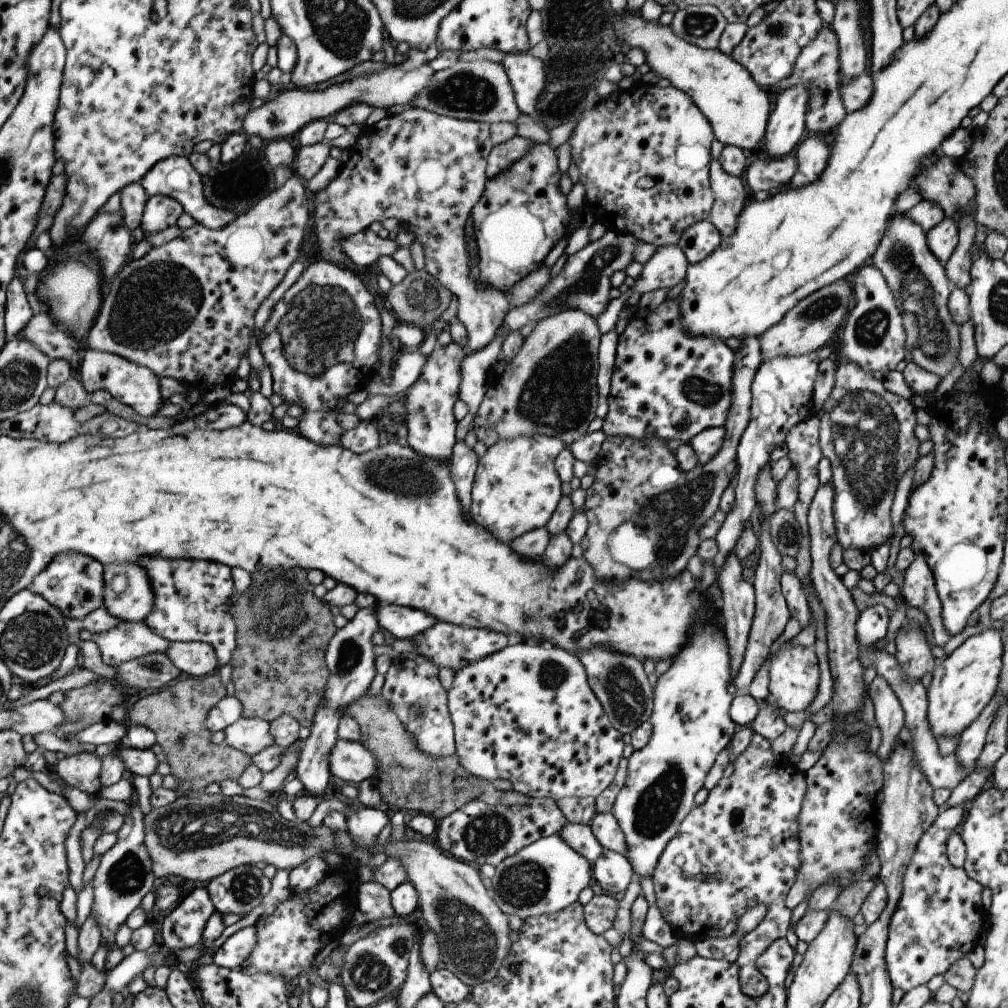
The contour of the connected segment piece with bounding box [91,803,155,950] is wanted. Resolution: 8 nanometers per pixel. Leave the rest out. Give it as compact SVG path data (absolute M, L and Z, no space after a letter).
M137 803L128 806L123 828L118 832L117 844L103 855L99 870L93 878L94 900L91 915L99 921L104 936L103 943L111 945L112 950L115 948L117 930L126 924L129 914L139 907L141 898L153 890L151 886L155 876L152 873L151 858L144 845L143 818Z

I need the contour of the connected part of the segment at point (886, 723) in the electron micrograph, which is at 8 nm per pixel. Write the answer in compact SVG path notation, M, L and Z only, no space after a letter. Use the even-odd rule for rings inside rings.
M881 675L869 683L869 698L874 710L874 721L881 732L881 744L875 754L882 760L891 752L896 734L904 724L904 712L892 688Z

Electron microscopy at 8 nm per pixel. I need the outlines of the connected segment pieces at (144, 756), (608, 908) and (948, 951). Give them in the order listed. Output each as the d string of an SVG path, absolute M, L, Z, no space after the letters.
M124 741L99 745L95 754L99 755L102 759L111 754L120 755L126 762L126 768L129 772L134 775L139 774L139 776L148 777L149 774L155 772L155 767L158 764L150 748L134 749L126 745Z
M592 895L591 900L582 906L583 922L593 934L602 935L612 928L616 910L617 901L610 895Z
M962 805L949 807L939 813L919 837L902 874L901 899L890 916L884 950L884 961L892 988L899 988L905 992L913 987L925 985L932 976L942 975L955 960L965 957L984 937L987 912L983 909L980 899L983 886L969 878L962 868L955 868L946 857L946 842L955 826L961 822L961 818Z

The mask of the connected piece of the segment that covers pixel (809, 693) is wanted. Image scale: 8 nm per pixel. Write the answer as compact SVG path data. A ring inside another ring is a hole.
M792 647L774 654L769 666L768 697L774 704L787 712L801 712L815 700L820 679L819 667L815 653L807 647Z

